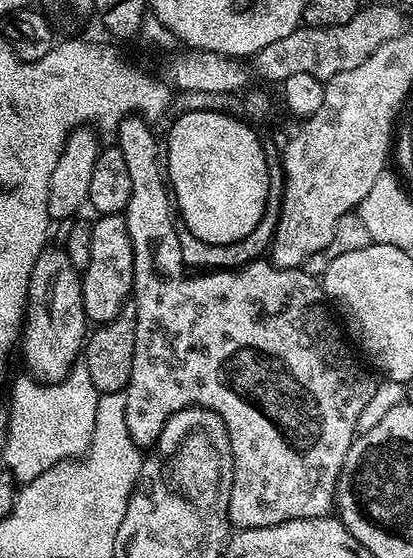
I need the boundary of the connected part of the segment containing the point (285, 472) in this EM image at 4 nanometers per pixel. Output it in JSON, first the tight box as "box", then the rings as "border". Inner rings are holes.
{"box":[117,115,376,529],"border":[[[128,115],[117,128],[117,136],[119,135],[117,146],[125,157],[125,166],[129,169],[129,181],[133,185],[125,212],[129,241],[133,245],[133,273],[135,274],[133,302],[137,305],[137,321],[135,322],[137,341],[133,345],[133,373],[125,388],[125,425],[129,425],[129,437],[133,437],[138,447],[147,449],[155,444],[165,421],[173,413],[186,407],[204,407],[210,411],[216,411],[229,435],[229,445],[233,455],[233,481],[227,509],[227,518],[231,520],[232,528],[257,529],[269,525],[281,525],[285,521],[294,519],[322,519],[332,510],[339,473],[357,434],[358,417],[375,392],[376,380],[371,380],[372,372],[357,358],[340,324],[336,320],[336,324],[331,320],[332,312],[325,302],[323,284],[316,276],[305,273],[297,267],[277,267],[270,261],[247,263],[234,270],[215,269],[210,273],[188,273],[185,270],[183,250],[177,241],[177,219],[173,214],[173,196],[165,178],[164,164],[161,162],[161,143],[160,140],[159,143],[155,140],[151,127],[152,124],[139,115]]]}

